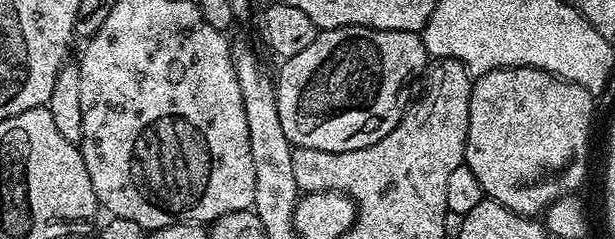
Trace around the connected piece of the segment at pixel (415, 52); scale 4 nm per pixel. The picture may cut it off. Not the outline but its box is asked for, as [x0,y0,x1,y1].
[275,26,427,152]

